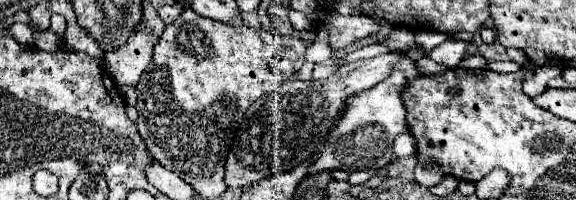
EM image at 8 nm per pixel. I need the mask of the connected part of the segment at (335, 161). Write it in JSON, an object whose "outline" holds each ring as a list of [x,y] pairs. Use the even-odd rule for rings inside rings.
{"outline":[[[392,71],[392,75],[370,87],[368,91],[360,91],[350,95],[344,101],[344,109],[332,127],[322,153],[308,167],[308,175],[326,171],[326,169],[342,169],[342,171],[366,171],[366,169],[382,169],[388,165],[388,155],[392,153],[394,137],[408,129],[406,125],[406,109],[400,99],[400,91],[406,83],[404,71]]]}

